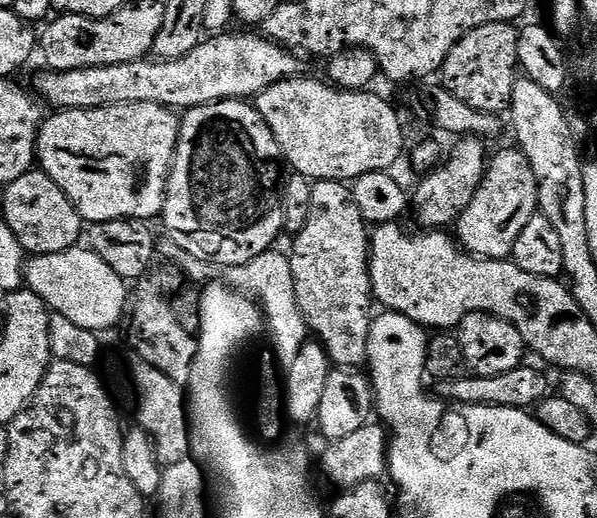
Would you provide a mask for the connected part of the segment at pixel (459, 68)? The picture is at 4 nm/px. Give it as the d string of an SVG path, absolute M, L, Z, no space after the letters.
M490 23L473 29L445 57L442 86L465 105L478 111L503 113L510 108L515 80L520 74L517 57L519 27L515 23Z

